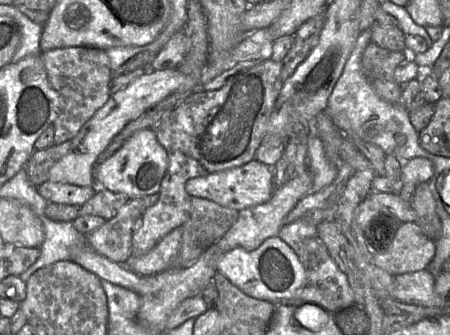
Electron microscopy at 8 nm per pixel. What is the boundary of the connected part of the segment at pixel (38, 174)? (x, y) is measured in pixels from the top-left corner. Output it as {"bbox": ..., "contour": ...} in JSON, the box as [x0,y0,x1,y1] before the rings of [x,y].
{"bbox":[25,141,71,187],"contour":[[[71,141],[53,144],[44,149],[35,150],[30,156],[25,170],[31,184],[38,187],[48,180],[51,167],[66,155],[71,147]]]}

